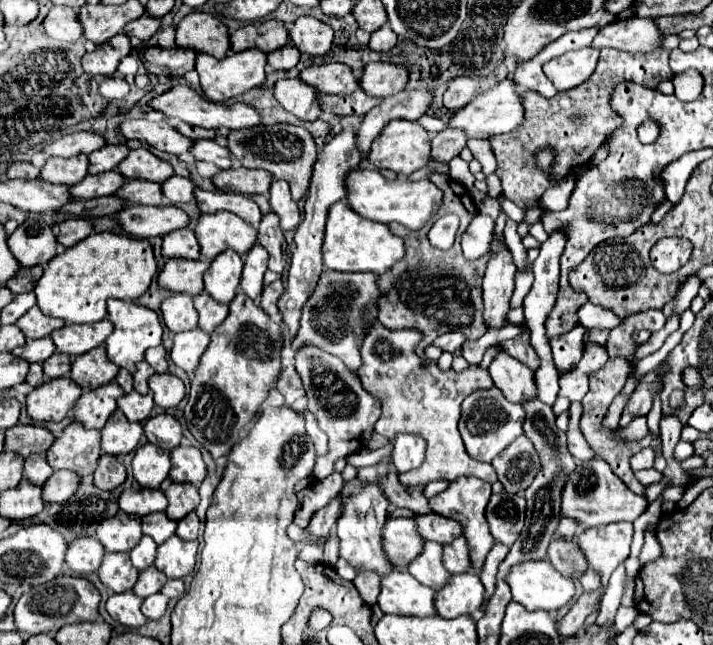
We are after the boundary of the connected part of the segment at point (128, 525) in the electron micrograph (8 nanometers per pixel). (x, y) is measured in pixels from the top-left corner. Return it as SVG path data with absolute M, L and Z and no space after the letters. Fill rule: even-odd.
M116 513L110 519L104 519L98 525L96 531L98 541L104 545L108 553L116 551L130 551L138 545L138 539L142 537L140 531L140 517L136 515L126 515L126 513Z

